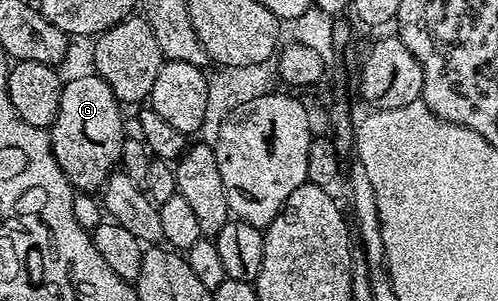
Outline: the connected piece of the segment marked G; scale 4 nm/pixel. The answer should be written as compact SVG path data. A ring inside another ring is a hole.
M88 73L64 82L61 105L57 105L57 117L49 130L53 157L76 192L98 192L116 170L125 138L122 110L119 98L100 75Z

